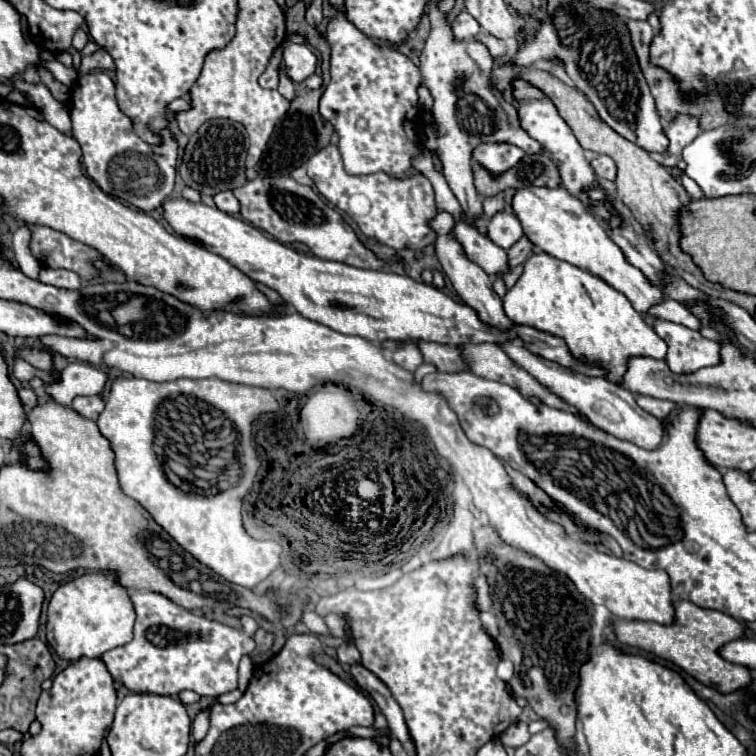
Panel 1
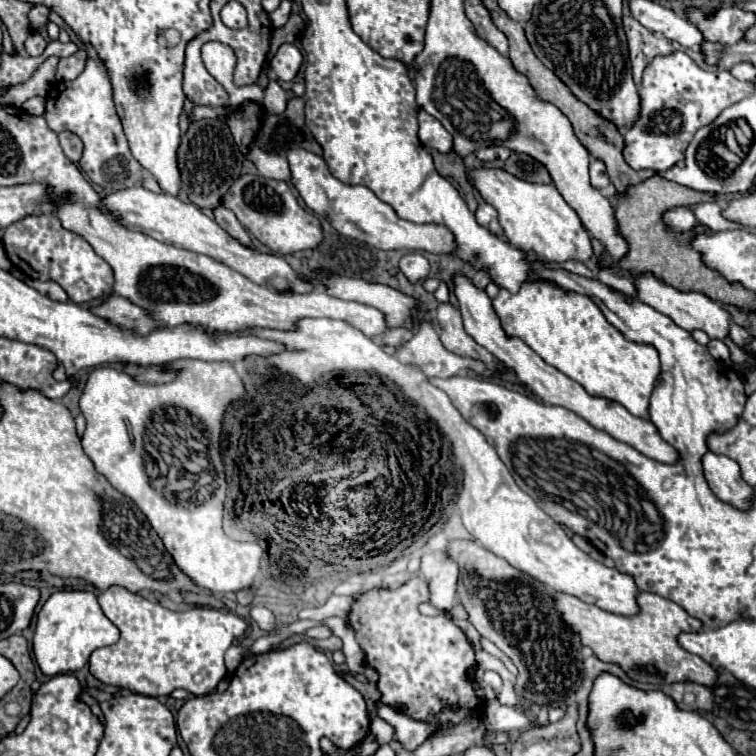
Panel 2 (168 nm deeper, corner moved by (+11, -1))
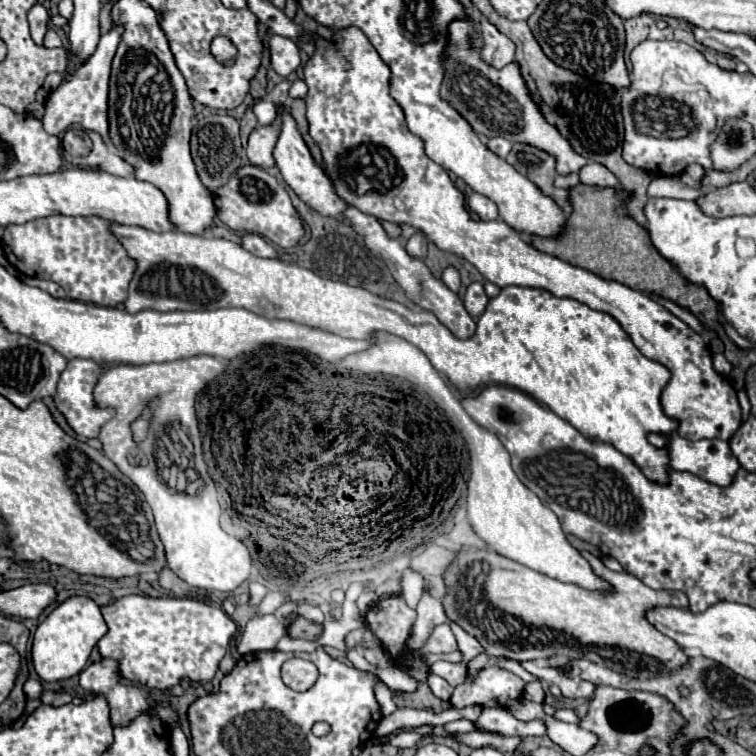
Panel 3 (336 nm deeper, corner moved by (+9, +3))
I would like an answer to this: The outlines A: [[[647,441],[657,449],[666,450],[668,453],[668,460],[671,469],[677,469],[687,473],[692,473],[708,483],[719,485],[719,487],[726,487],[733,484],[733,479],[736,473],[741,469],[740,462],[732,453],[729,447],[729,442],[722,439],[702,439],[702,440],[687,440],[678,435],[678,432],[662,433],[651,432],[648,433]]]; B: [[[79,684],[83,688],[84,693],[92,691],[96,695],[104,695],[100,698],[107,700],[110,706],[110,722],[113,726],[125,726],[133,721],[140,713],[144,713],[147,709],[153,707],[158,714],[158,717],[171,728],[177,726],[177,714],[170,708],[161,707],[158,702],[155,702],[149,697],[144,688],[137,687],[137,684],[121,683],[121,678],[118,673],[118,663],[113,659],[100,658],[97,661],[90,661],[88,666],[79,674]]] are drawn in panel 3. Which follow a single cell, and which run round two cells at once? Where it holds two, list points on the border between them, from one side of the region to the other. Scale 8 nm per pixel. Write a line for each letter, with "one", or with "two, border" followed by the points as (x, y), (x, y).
A: one
B: one

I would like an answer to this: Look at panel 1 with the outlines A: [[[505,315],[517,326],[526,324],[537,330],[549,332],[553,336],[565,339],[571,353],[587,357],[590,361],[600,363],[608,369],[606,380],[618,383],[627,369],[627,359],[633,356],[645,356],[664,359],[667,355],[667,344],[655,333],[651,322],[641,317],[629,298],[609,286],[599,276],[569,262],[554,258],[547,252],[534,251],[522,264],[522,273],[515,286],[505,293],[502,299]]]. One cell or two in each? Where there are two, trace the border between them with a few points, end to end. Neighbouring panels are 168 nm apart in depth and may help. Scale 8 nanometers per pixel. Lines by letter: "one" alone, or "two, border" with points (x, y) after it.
A: one

